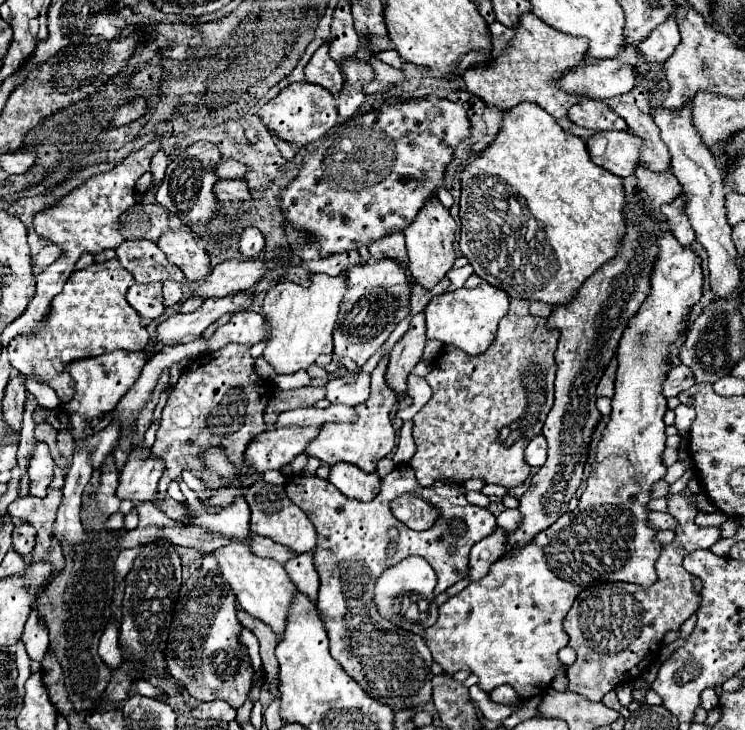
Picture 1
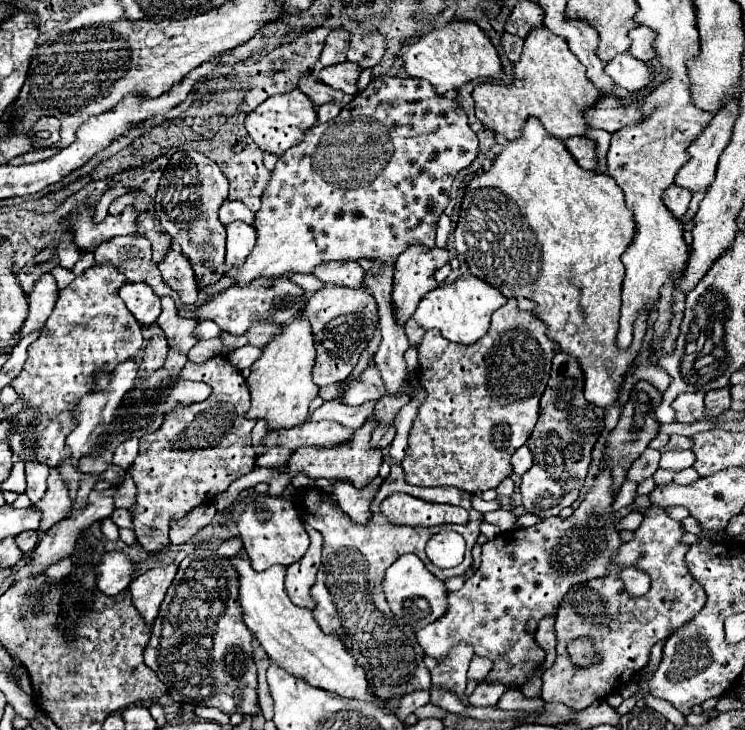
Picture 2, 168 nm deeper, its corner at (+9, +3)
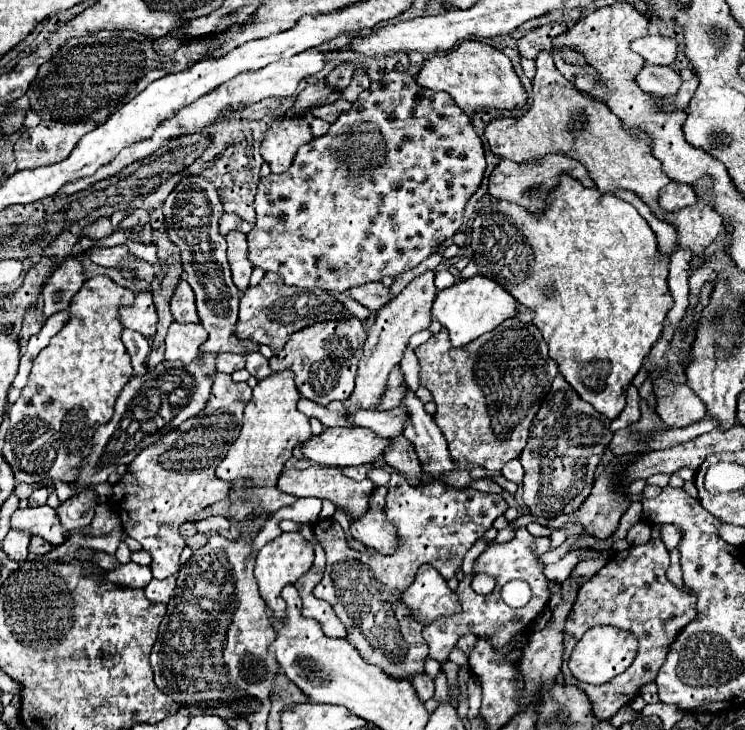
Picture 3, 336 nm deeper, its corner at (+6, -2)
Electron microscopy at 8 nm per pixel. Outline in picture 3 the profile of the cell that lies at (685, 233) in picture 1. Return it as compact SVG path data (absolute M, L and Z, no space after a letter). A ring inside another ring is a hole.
M671 181L659 193L659 205L665 211L679 211L683 207L693 207L697 203L697 195L689 185L681 185Z

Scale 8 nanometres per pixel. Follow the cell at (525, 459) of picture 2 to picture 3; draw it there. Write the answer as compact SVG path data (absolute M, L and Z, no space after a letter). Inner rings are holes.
M513 459L513 461L505 463L505 467L501 469L501 475L503 475L505 479L509 479L509 481L513 481L513 483L519 485L519 483L523 481L523 467L521 467L519 459Z

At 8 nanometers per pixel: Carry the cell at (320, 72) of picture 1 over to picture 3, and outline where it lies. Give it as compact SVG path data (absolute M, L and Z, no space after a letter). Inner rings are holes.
M335 101L335 103L331 103L331 105L313 107L313 109L311 109L311 115L313 115L313 117L319 117L319 119L327 119L329 123L335 123L341 113L349 111L349 107L351 107L351 103L347 103L347 101Z

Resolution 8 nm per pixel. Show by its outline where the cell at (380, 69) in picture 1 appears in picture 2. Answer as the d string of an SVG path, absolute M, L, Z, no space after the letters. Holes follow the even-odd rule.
M340 62L340 64L334 64L334 66L326 66L322 68L322 72L318 74L318 80L336 88L336 90L342 90L344 94L350 94L354 96L356 94L356 82L362 74L362 68L358 68L358 62Z

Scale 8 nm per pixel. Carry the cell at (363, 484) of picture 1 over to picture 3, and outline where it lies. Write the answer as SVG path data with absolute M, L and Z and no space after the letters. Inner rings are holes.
M385 487L373 489L369 511L361 519L351 523L351 535L367 549L391 555L391 551L397 549L397 529L385 517L385 495Z

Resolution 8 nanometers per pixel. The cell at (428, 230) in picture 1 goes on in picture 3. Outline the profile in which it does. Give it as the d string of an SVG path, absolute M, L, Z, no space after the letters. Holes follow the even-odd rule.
M433 271L423 273L421 277L415 277L389 305L385 305L367 331L367 339L363 345L363 357L357 365L357 377L355 377L355 389L351 397L347 399L347 415L351 415L357 409L377 409L381 403L381 397L387 387L387 377L395 365L403 359L403 351L409 345L409 337L417 331L429 329L431 323L431 303L437 295L437 289L433 285Z

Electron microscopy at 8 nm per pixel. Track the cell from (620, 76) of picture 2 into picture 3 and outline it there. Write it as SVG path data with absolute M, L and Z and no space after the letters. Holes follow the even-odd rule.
M645 65L643 71L637 75L637 85L657 97L671 97L681 87L681 75L673 67Z

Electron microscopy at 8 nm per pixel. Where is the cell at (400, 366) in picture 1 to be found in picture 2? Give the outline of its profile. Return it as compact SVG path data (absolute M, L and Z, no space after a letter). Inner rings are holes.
M398 392L398 394L384 394L382 398L378 398L376 402L376 408L374 408L374 418L376 422L384 422L384 424L392 424L396 412L408 402L410 398L404 394L404 392Z

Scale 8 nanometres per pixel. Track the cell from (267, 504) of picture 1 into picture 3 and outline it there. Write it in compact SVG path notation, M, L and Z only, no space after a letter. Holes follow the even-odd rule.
M283 533L275 541L269 541L257 555L255 565L255 579L259 583L261 597L265 599L267 607L273 611L277 619L285 619L285 601L281 599L281 589L285 585L293 585L309 567L313 565L313 543L303 539L299 533Z

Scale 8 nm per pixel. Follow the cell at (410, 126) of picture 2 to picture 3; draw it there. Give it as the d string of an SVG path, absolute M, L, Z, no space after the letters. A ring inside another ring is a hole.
M389 71L379 81L371 83L369 89L365 89L359 95L359 101L353 103L351 111L343 113L329 129L327 135L313 139L311 143L303 145L293 165L281 173L281 175L267 175L261 177L257 195L255 195L255 225L251 233L247 235L249 241L249 261L253 267L261 267L263 271L275 271L283 277L287 285L295 285L301 289L325 289L325 291L337 291L345 293L347 289L353 289L363 283L381 281L381 277L391 275L397 277L413 267L417 267L423 259L427 259L439 241L451 239L463 225L463 211L469 201L469 197L479 189L481 179L485 171L485 155L483 155L483 143L477 137L471 119L449 99L445 93L429 91L415 85L415 75L409 75L407 71Z

